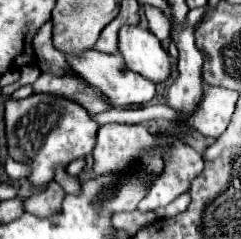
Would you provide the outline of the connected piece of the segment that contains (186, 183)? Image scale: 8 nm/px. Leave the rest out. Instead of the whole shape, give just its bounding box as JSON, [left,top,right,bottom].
[138,145,204,211]

